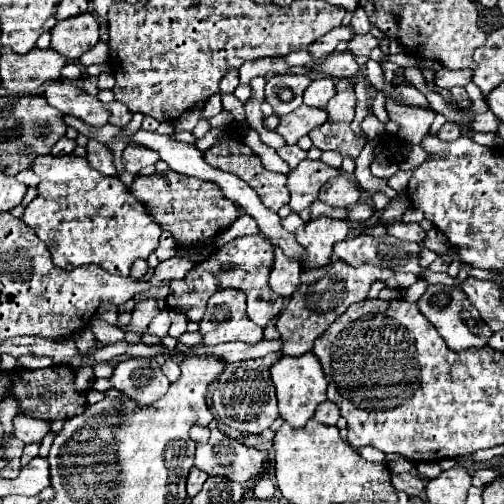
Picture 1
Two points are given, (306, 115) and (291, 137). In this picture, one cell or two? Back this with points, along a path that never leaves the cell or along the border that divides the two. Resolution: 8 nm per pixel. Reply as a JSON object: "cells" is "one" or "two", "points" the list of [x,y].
{"cells":"one","points":[[299,126]]}

